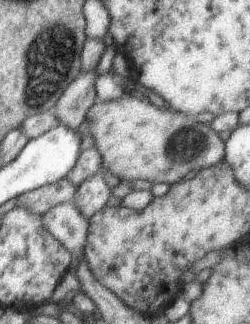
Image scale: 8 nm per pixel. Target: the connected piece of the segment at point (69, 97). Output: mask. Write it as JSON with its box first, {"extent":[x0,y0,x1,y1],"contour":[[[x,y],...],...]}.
{"extent":[55,67,98,131],"contour":[[[96,67],[80,74],[63,90],[62,96],[56,101],[55,117],[60,125],[75,131],[85,120],[88,109],[98,100],[96,97]]]}

